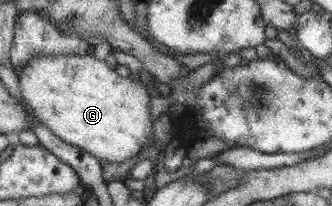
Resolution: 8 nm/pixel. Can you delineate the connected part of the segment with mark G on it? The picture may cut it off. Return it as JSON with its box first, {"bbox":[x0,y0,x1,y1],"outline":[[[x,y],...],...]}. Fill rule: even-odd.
{"bbox":[17,54,153,162],"outline":[[[36,54],[34,58],[28,58],[28,62],[24,62],[24,66],[18,70],[17,80],[21,96],[33,117],[48,126],[50,132],[62,142],[88,152],[97,160],[124,162],[147,146],[146,138],[151,135],[153,123],[148,111],[151,92],[140,80],[133,76],[119,76],[92,54]]]}

